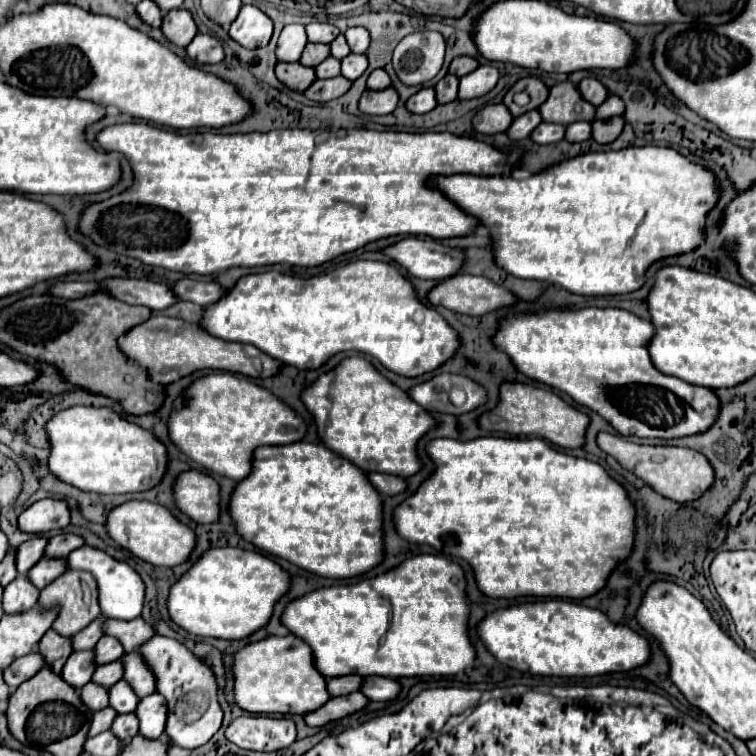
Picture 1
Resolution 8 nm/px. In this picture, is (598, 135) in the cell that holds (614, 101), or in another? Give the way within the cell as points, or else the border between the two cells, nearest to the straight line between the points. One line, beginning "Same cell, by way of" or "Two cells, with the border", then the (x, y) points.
Two cells, with the border (596, 119), (610, 119), (611, 117), (624, 116)

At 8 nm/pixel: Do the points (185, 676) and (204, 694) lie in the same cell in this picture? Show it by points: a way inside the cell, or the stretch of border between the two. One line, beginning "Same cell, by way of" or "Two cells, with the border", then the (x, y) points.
Same cell, by way of (195, 674)

